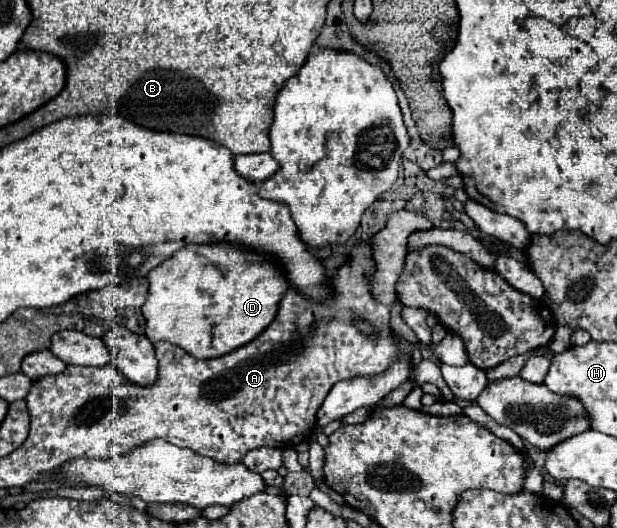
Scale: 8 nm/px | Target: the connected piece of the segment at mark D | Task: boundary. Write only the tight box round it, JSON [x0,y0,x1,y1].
[142,244,288,358]

